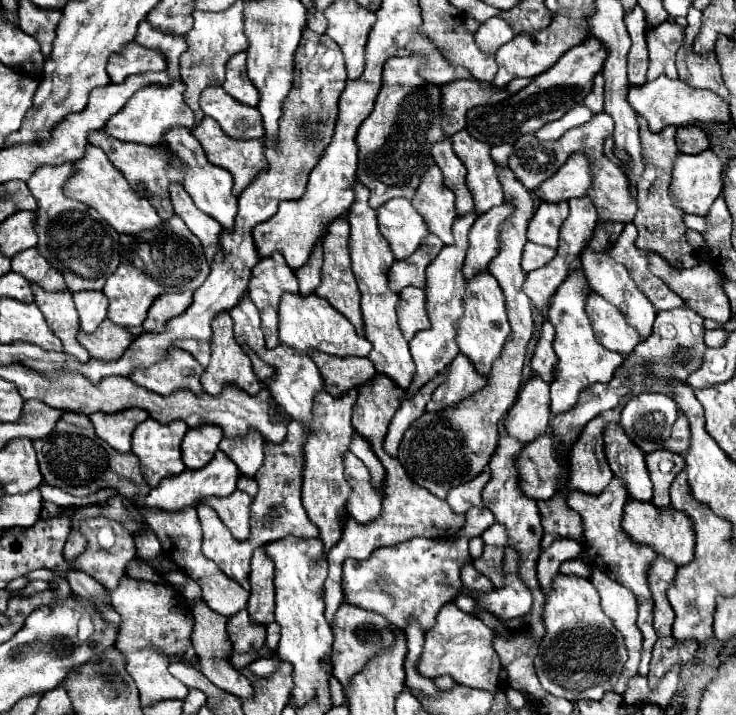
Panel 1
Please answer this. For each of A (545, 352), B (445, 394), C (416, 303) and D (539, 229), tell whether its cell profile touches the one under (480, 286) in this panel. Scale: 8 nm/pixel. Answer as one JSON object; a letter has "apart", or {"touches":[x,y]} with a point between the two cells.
{"A":"apart","B":{"touches":[473,365]},"C":"apart","D":"apart"}

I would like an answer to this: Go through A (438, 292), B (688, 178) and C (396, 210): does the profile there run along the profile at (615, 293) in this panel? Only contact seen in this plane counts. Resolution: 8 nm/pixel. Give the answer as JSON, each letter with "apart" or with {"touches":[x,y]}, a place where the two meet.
{"A":"apart","B":"apart","C":"apart"}

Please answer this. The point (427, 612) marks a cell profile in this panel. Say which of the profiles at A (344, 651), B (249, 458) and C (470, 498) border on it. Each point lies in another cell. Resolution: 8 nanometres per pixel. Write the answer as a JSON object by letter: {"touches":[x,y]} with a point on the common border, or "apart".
{"A":{"touches":[368,609]},"B":"apart","C":{"touches":[473,507]}}

